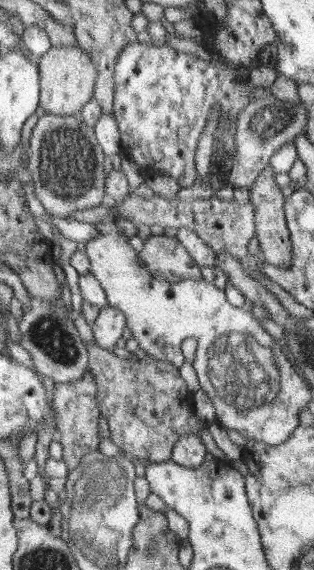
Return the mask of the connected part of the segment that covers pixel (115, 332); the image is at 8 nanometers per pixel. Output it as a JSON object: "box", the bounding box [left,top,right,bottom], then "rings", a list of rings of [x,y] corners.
{"box":[92,304,127,350],"rings":[[[106,304],[100,307],[100,313],[93,322],[92,331],[96,343],[103,348],[113,350],[122,334],[126,332],[127,316],[124,311]]]}

